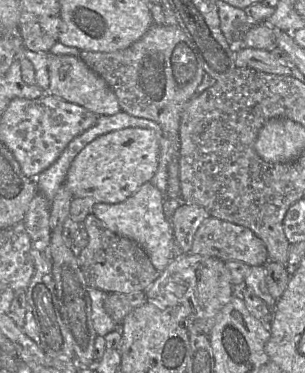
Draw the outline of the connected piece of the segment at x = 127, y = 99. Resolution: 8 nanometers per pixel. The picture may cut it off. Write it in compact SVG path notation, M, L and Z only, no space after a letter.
M153 23L138 41L126 49L110 53L83 50L78 57L107 83L122 111L160 125L163 136L172 146L166 194L179 206L183 202L179 180L180 119L205 75L196 49L178 25L159 26Z

